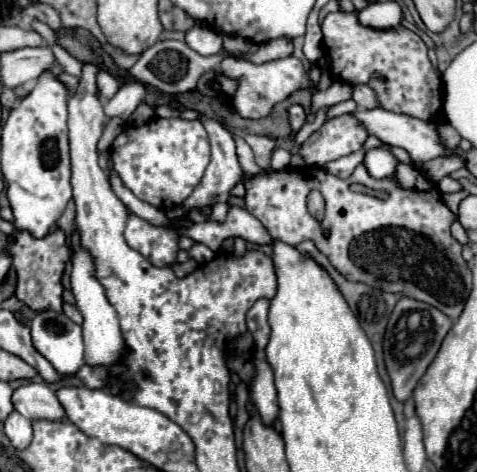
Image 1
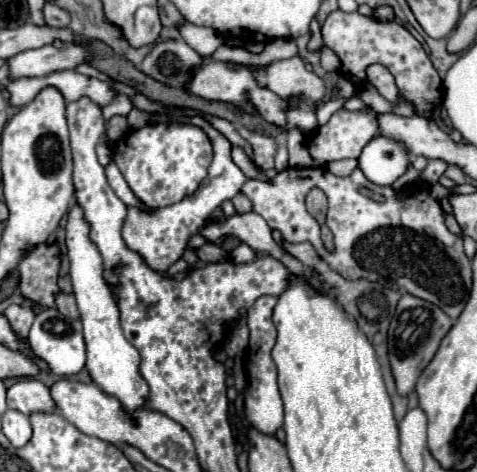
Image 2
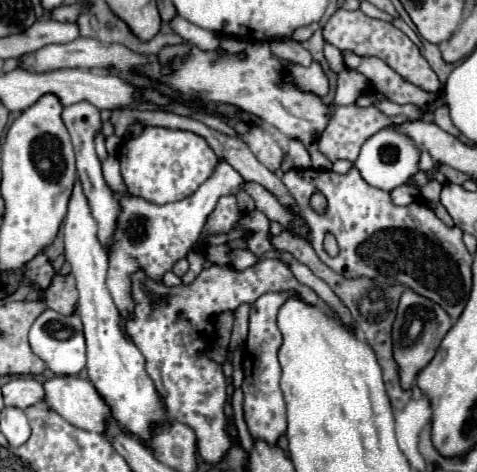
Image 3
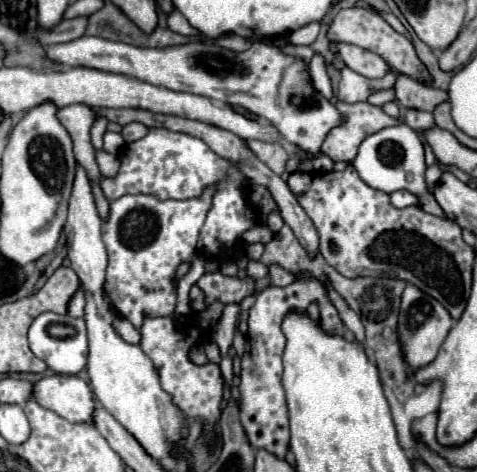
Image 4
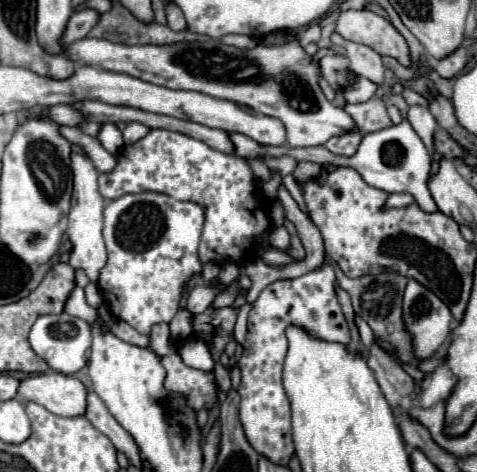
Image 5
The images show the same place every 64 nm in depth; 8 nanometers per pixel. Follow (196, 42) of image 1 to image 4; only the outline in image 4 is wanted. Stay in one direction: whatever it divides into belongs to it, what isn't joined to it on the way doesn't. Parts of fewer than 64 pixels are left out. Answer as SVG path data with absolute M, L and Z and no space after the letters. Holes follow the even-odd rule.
M172 10L172 12L168 14L168 28L170 28L172 32L184 34L184 36L188 36L188 34L196 34L196 30L188 24L188 20L186 20L178 10Z

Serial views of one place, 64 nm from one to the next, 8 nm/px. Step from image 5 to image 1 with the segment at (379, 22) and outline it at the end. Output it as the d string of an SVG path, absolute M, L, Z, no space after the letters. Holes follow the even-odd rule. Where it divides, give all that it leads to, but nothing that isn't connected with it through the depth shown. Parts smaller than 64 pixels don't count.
M332 12L322 22L322 34L326 54L332 58L332 74L352 86L370 84L384 110L420 120L430 120L440 110L442 80L426 54L426 44L412 30L406 30L404 26L388 30L364 28L356 12ZM378 76L384 76L386 80L380 80Z

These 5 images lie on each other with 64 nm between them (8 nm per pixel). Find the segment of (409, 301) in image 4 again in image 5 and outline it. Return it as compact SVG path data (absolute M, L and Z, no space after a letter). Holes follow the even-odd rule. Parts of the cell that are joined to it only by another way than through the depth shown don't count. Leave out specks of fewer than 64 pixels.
M410 280L404 292L404 322L412 332L414 350L420 360L430 358L448 338L452 314L448 306L420 282Z

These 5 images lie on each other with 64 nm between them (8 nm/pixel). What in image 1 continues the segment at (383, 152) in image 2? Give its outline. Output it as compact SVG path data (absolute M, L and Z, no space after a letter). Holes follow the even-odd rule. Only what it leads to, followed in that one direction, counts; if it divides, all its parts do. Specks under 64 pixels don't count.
M368 148L364 154L364 162L362 162L368 170L368 174L376 180L384 180L396 174L396 166L400 164L400 160L392 154L392 150L388 148Z

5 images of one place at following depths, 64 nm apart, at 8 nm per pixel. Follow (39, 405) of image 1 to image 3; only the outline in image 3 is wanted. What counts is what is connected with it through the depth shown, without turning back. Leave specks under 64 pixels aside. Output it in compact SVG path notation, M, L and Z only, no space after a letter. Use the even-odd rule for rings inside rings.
M14 378L2 386L2 398L6 406L24 410L44 400L44 388L34 378Z

